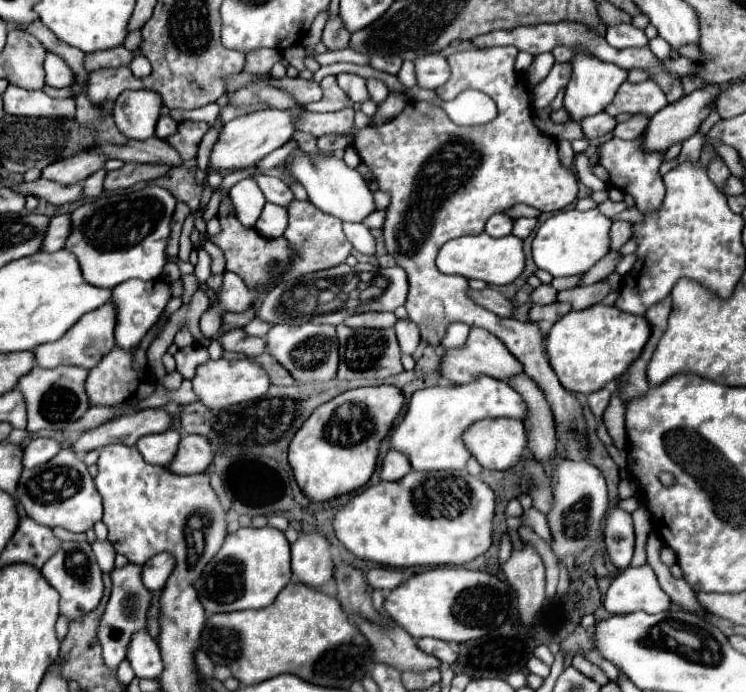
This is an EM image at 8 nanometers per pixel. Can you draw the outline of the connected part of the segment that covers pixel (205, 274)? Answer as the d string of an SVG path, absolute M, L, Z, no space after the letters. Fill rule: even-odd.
M199 247L197 253L199 253L199 261L195 265L195 275L197 275L199 283L203 285L209 279L209 275L211 275L211 255L203 247Z

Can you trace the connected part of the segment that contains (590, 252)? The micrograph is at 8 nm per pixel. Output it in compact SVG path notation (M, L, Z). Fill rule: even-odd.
M599 209L589 211L559 211L549 217L533 239L533 261L539 269L549 271L553 277L567 277L587 273L605 253L609 253L611 219L601 215Z

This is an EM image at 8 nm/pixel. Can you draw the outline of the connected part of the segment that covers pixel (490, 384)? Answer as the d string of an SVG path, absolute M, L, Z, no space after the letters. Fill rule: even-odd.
M485 375L469 385L427 387L413 393L401 421L389 435L389 449L405 453L413 471L465 469L471 453L465 449L461 435L471 423L487 417L525 419L525 403L511 385Z

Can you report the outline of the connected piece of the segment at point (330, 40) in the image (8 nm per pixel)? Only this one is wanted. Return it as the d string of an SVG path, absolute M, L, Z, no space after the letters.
M335 17L335 19L327 21L321 41L329 51L337 51L337 49L349 47L349 37L351 37L351 33L341 25L341 19Z

